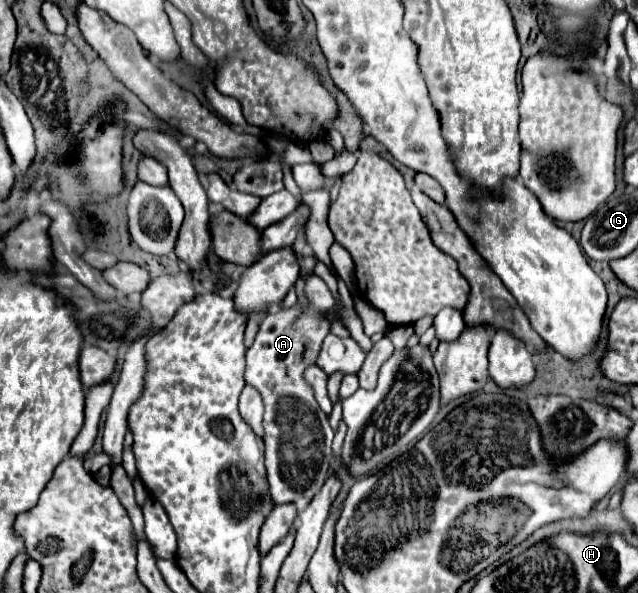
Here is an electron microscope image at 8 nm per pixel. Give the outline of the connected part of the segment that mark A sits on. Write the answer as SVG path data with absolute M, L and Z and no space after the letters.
M319 276L307 280L305 296L313 300L305 308L295 304L281 312L269 312L259 326L253 346L247 350L245 380L261 392L265 404L265 468L275 504L311 500L321 490L331 460L333 428L329 426L327 414L319 408L303 372L317 364L323 338L331 328L329 310L335 300Z

